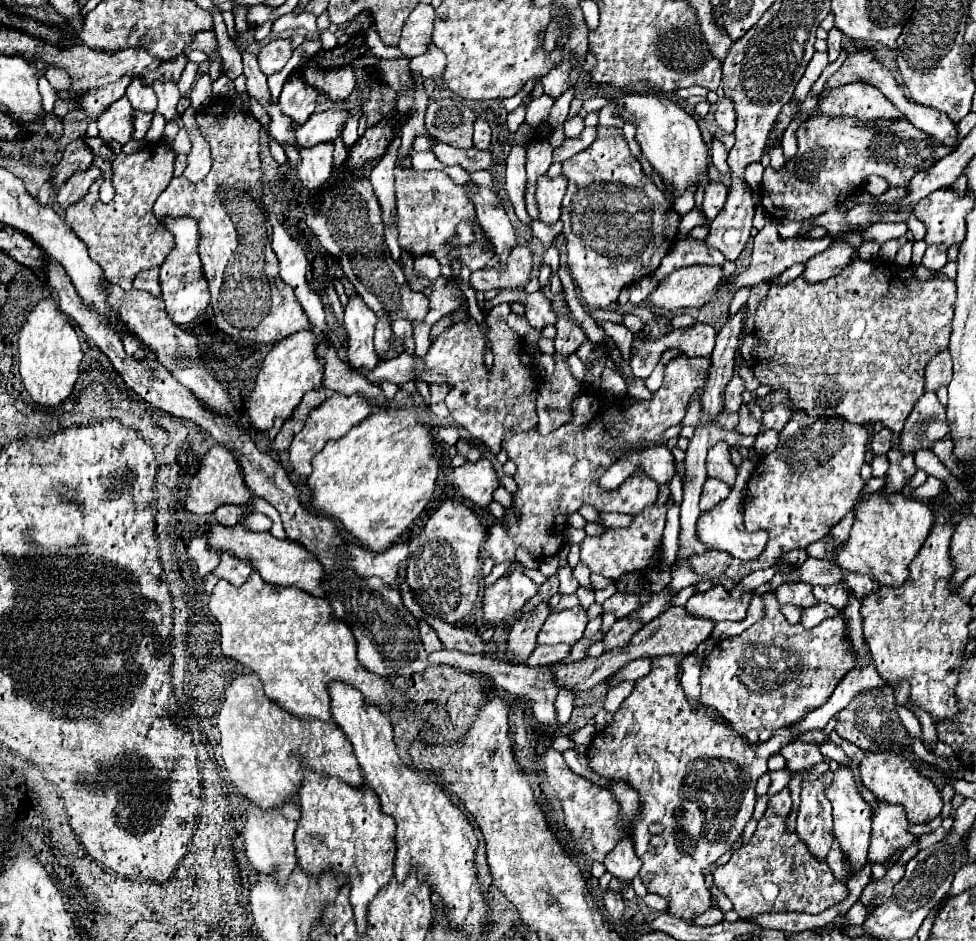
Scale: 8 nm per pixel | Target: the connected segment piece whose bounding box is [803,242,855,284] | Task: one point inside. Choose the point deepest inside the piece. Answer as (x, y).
(832, 261)

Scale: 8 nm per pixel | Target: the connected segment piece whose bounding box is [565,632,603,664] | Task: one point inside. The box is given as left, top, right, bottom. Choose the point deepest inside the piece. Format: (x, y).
(577, 652)

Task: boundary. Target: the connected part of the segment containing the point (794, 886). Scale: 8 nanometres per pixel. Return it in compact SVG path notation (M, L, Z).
M783 788L769 800L765 816L757 822L757 830L749 844L733 852L731 860L713 870L715 886L727 894L739 918L751 918L765 912L807 912L819 914L841 902L849 890L833 878L827 864L817 862L795 832L785 830L785 818L791 812L791 792Z

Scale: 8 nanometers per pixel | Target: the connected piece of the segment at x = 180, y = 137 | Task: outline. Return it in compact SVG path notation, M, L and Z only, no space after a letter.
M181 128L179 130L179 134L175 136L175 140L173 140L173 144L171 144L171 148L175 150L175 152L189 152L191 150L191 142L189 142L189 138L187 138L187 132Z

